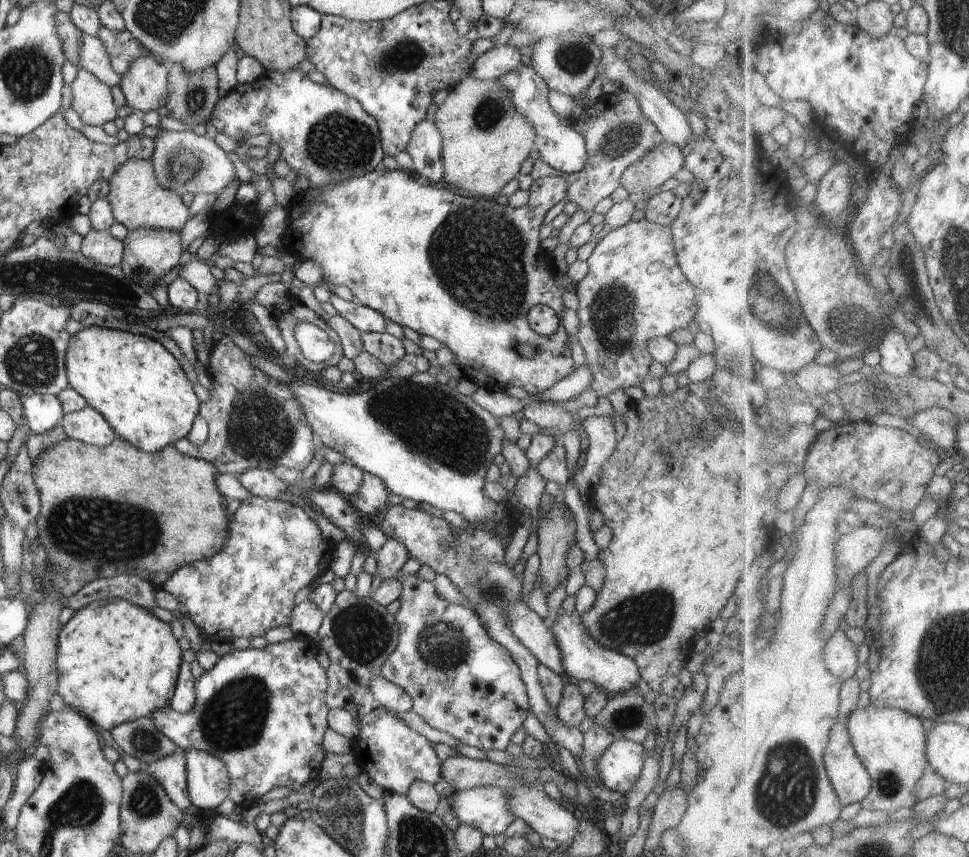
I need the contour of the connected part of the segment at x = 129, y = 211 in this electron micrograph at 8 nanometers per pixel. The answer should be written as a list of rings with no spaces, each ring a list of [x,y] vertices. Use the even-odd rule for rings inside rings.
[[[132,158],[122,164],[114,176],[108,180],[109,194],[106,196],[113,210],[115,222],[120,222],[129,231],[136,228],[160,228],[180,232],[192,217],[190,210],[184,205],[180,194],[170,188],[162,188],[154,174],[151,160]]]

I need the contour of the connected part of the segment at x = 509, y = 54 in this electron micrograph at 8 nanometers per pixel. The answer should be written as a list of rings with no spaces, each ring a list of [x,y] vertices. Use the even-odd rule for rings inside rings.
[[[509,43],[498,44],[496,48],[487,50],[477,57],[469,75],[478,80],[496,79],[502,82],[502,78],[508,72],[526,64],[527,60],[516,50],[516,47]]]

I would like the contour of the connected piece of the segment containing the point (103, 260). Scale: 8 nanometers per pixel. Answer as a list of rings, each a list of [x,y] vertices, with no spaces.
[[[91,229],[83,236],[82,254],[90,261],[104,266],[120,266],[124,254],[124,243],[110,234],[110,231]]]

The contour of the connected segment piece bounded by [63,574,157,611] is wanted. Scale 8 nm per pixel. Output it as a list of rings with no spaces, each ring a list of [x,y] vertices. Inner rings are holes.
[[[121,574],[110,578],[98,578],[84,588],[63,599],[66,606],[77,611],[92,601],[124,599],[138,607],[150,610],[156,606],[155,586],[140,576]]]

